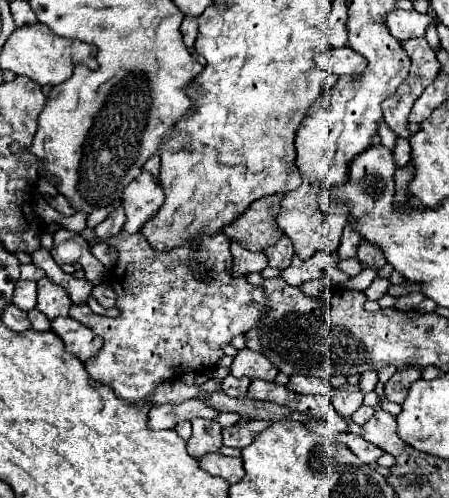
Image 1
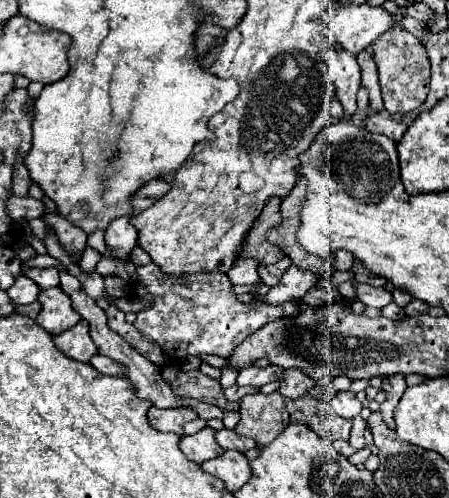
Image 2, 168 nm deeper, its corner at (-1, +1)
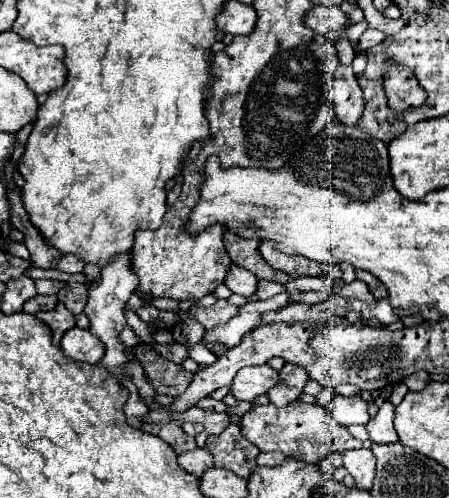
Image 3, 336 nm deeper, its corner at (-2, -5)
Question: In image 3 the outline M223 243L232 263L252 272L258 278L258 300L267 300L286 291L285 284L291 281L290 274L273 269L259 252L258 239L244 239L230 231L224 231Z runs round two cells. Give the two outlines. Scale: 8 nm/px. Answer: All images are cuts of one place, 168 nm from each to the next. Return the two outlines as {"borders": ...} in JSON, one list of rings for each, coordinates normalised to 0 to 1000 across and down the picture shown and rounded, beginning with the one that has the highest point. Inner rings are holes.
{"borders":[[[[501,462],[497,488],[517,528],[555,542],[575,562],[597,562],[597,566],[630,572],[648,564],[650,556],[646,550],[608,540],[606,532],[586,520],[577,506],[579,482],[550,482]]],[[[575,562],[575,578],[570,582],[570,592],[575,602],[595,602],[615,594],[615,590],[626,590],[637,584],[635,572],[597,566],[597,562]]]]}

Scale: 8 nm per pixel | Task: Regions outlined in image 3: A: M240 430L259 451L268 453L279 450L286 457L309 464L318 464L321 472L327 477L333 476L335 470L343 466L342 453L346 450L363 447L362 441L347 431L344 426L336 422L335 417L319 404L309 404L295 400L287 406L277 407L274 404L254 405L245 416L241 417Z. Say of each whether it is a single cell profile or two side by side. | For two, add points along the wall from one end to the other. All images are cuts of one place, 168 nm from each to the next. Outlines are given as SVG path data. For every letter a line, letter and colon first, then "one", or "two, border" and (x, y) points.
A: two, border (341, 453), (334, 452), (327, 455), (318, 465)

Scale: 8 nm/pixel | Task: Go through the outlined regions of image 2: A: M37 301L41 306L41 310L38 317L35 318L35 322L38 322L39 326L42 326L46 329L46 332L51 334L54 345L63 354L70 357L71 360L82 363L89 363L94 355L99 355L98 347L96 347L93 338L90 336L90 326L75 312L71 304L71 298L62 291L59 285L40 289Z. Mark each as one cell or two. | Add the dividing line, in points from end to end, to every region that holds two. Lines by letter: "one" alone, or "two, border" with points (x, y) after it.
A: two, border (80, 318), (74, 325), (51, 335)

